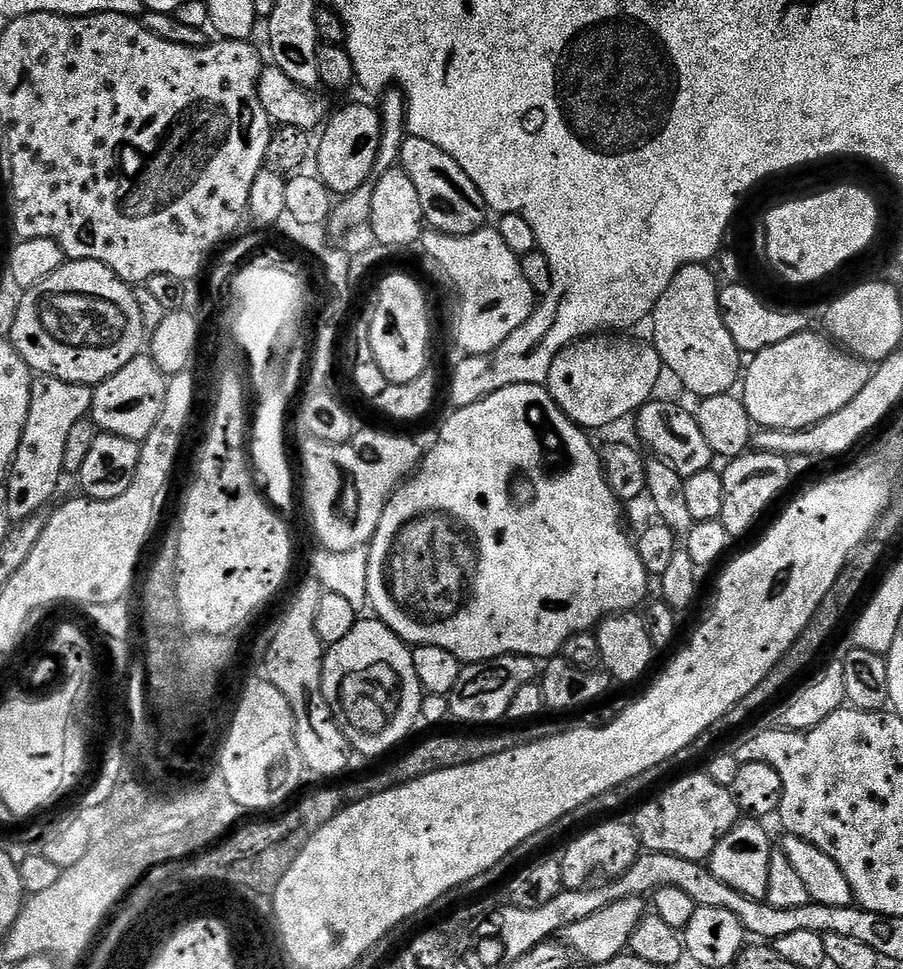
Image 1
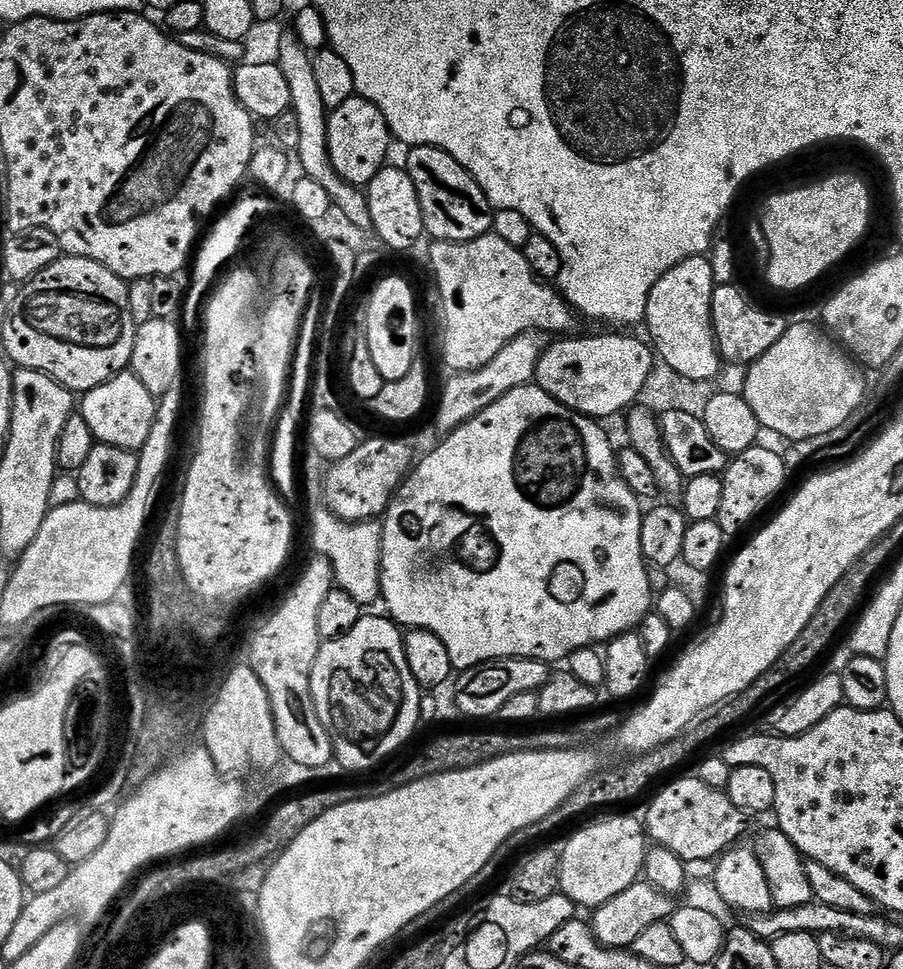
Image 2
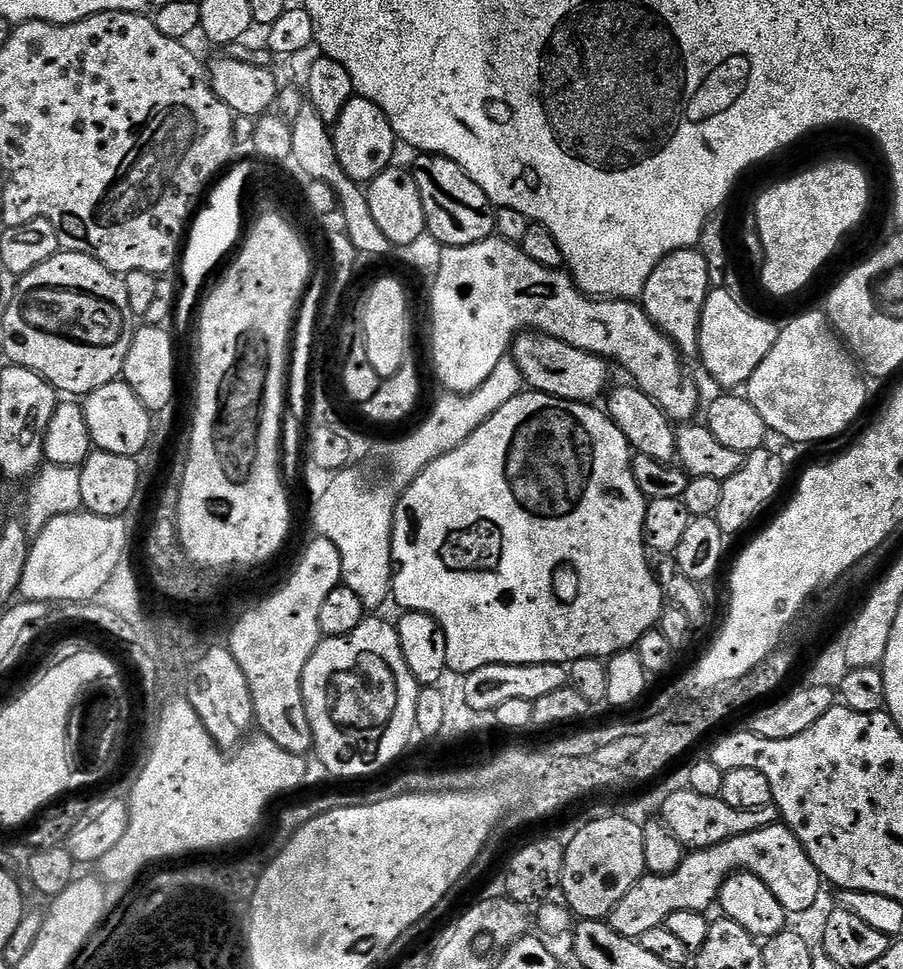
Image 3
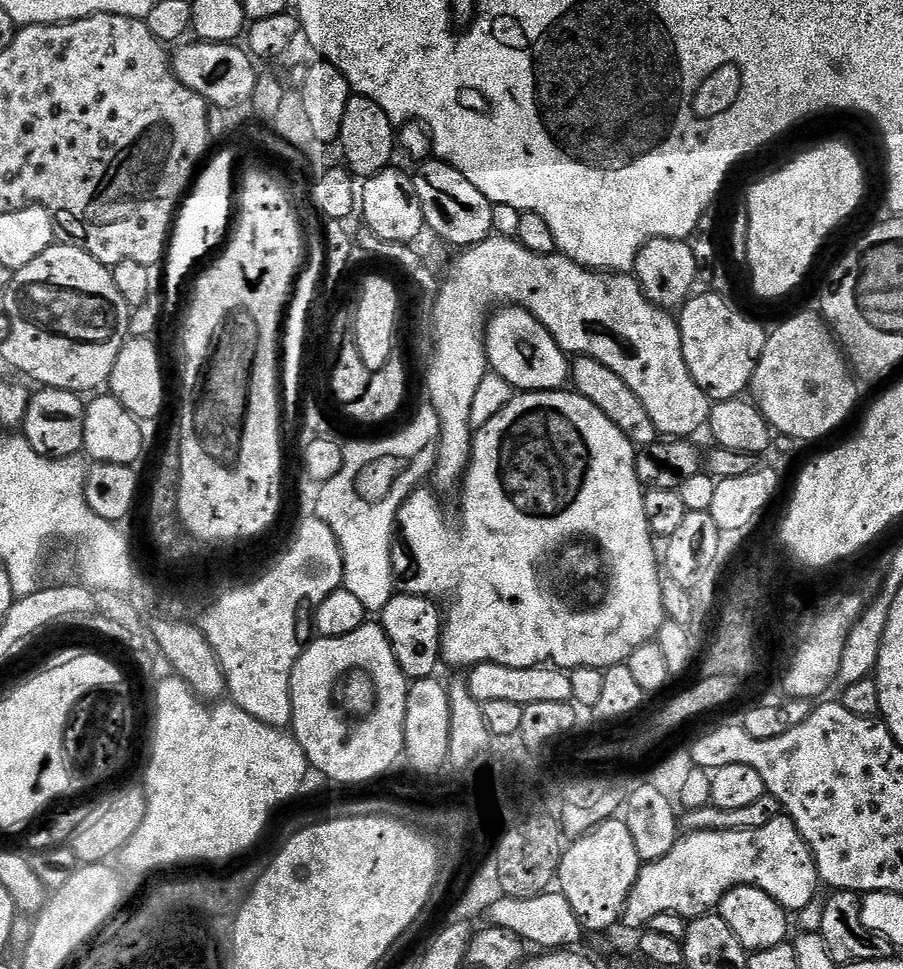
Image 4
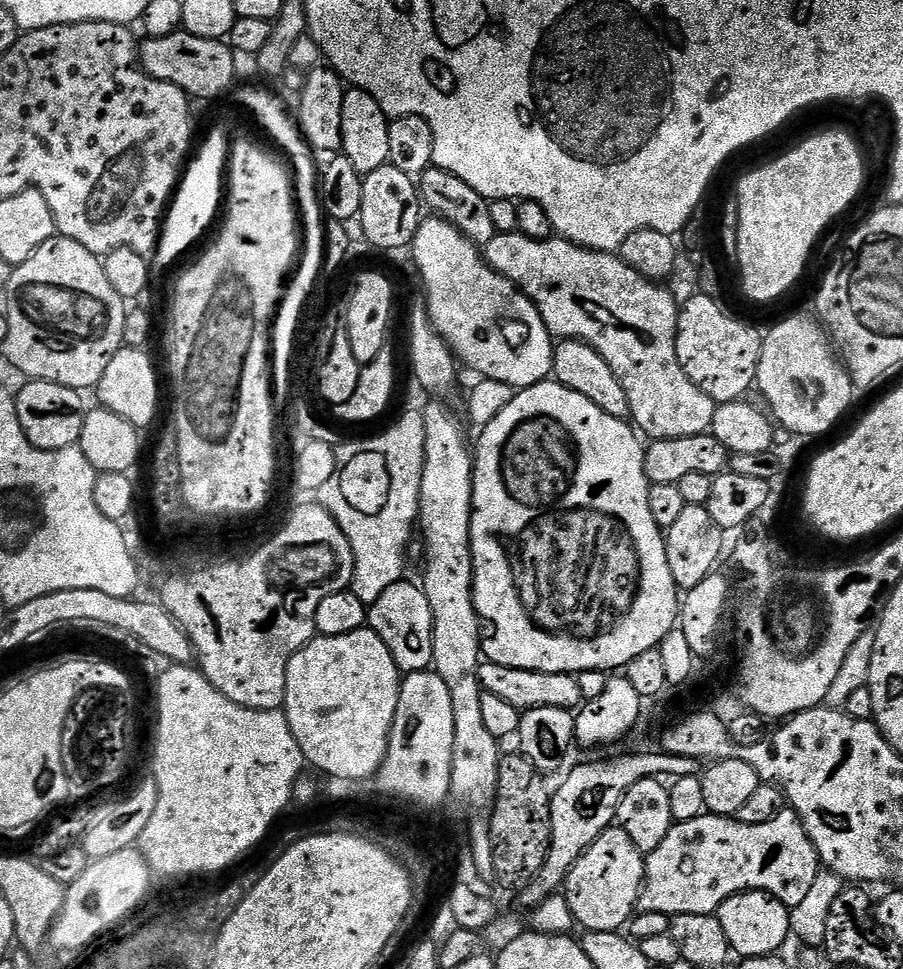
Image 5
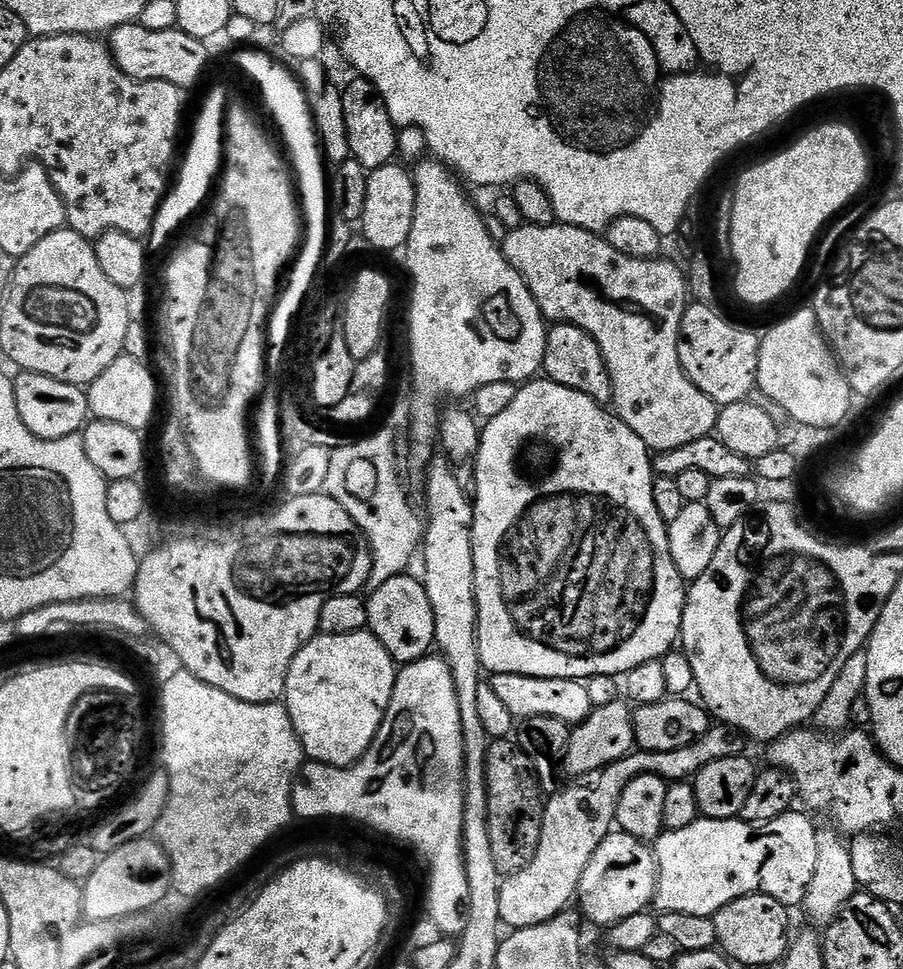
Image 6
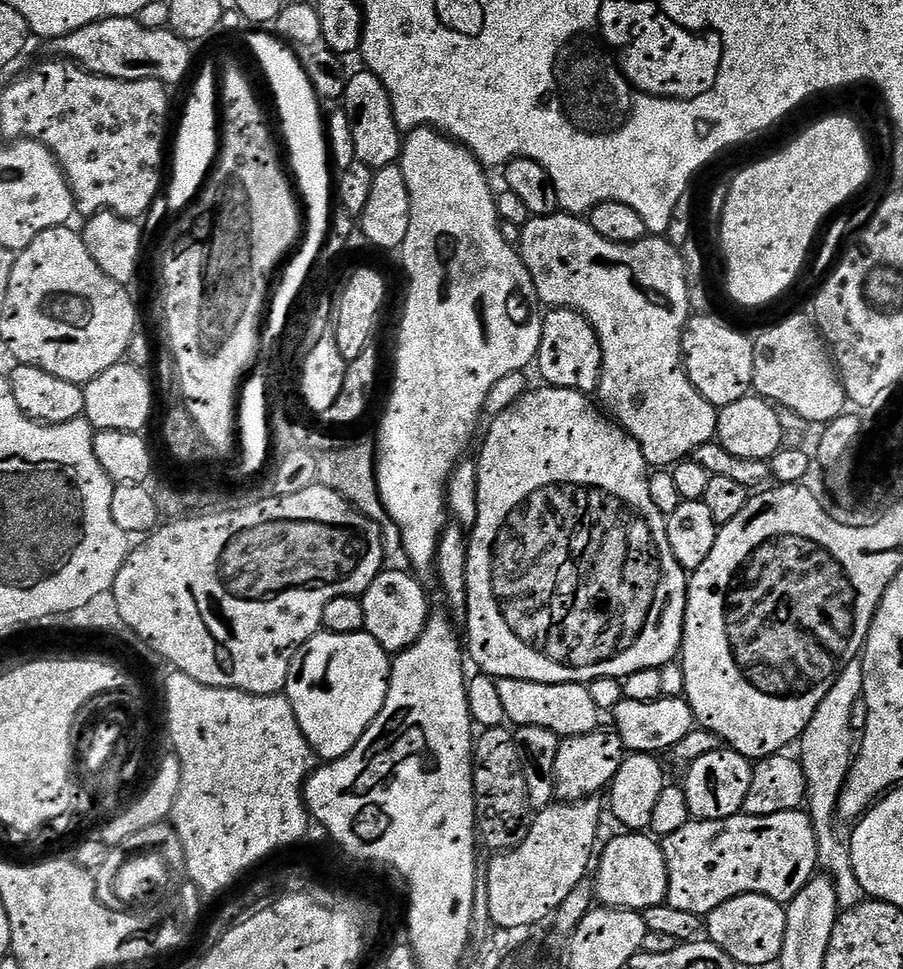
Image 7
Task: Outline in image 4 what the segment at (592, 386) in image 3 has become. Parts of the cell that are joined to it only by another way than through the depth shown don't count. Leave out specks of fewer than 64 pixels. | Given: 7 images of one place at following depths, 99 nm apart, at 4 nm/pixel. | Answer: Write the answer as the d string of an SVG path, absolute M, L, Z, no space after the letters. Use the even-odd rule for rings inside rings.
M501 307L487 321L482 340L488 350L489 369L506 378L506 382L510 382L514 390L554 392L563 389L569 383L569 357L558 346L558 342L554 342L546 326L542 326L542 322L538 322L524 308Z

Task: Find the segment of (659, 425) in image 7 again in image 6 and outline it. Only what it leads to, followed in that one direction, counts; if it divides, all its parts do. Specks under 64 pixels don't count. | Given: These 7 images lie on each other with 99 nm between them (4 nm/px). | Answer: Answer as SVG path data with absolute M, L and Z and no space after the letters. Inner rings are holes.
M559 222L555 224L523 223L520 227L509 231L508 236L502 241L502 247L504 257L510 262L510 266L514 266L514 270L518 270L518 274L522 274L530 294L534 294L534 298L540 307L540 313L544 315L545 321L552 324L573 324L582 330L586 330L586 334L590 334L596 339L604 355L604 361L608 367L610 382L612 383L611 407L616 415L620 417L620 420L626 422L626 426L630 426L630 430L634 430L634 434L638 434L638 438L642 438L642 442L649 450L653 453L678 450L678 446L686 446L686 442L698 442L698 438L715 433L718 406L713 400L706 398L706 394L702 394L702 390L698 390L698 386L694 386L694 382L690 382L690 378L682 370L680 359L678 358L678 334L682 326L684 311L686 311L690 303L689 281L686 279L686 272L683 267L680 269L678 265L664 260L665 258L654 260L630 258L626 254L614 250L614 246L610 246L603 235L587 232L585 228Z

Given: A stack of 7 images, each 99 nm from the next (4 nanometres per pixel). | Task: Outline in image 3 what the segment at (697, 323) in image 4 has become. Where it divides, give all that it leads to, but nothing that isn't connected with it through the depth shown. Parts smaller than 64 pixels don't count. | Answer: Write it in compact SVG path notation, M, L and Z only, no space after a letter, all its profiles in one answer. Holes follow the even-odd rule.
M713 287L702 306L698 346L699 363L704 363L708 376L724 390L740 390L748 379L762 366L766 354L774 350L774 342L780 337L780 328L772 320L751 312L744 304L739 304L724 288Z

